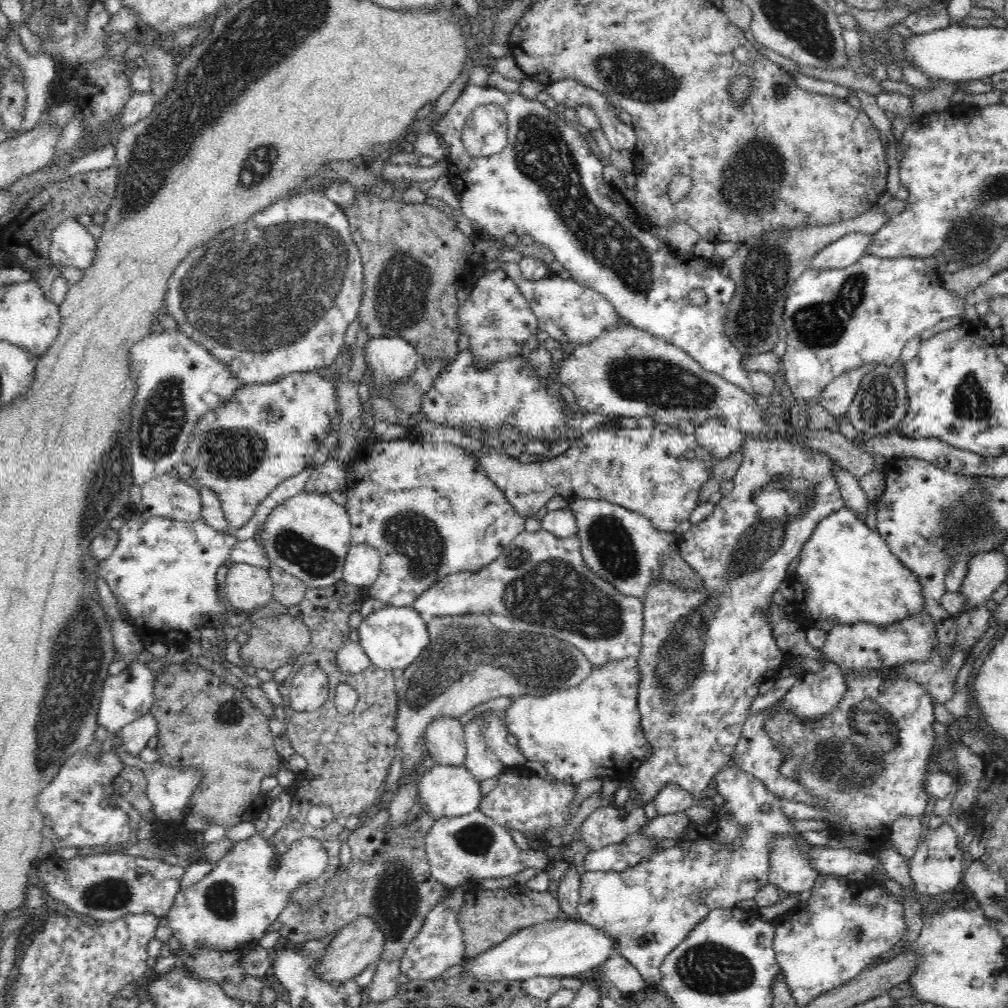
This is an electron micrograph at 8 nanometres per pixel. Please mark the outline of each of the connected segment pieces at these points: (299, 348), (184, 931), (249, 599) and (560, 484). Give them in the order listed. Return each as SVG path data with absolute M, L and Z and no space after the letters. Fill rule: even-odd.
M313 189L308 194L294 192L284 198L280 198L274 206L266 208L264 212L258 212L252 216L246 224L230 226L230 230L222 230L218 236L204 242L200 248L195 248L187 258L172 272L168 278L168 292L164 294L164 310L170 314L179 325L180 331L190 337L199 345L208 349L218 361L227 364L234 377L242 385L250 383L274 382L277 378L285 377L290 373L312 373L316 370L329 367L336 356L340 354L340 348L344 346L344 334L348 326L356 320L364 292L364 266L362 265L359 246L353 239L348 217L345 212L333 200L325 194Z
M257 832L246 840L235 842L232 850L225 852L206 878L190 888L178 891L174 904L165 916L173 932L172 939L177 942L177 961L186 967L186 972L216 981L218 985L226 979L234 981L236 985L241 983L243 976L248 975L240 964L241 958L258 946L268 926L277 920L291 901L293 890L320 878L327 870L326 866L326 849L322 841L314 837L299 838L289 846L286 854L282 854L282 858L277 858L274 847L261 833Z
M234 563L227 572L224 595L233 611L264 608L273 600L273 580L269 569L246 563Z
M616 423L598 426L585 435L578 436L572 445L568 446L565 453L549 460L521 462L508 456L504 450L490 447L487 444L475 457L480 468L484 469L490 480L504 491L508 502L523 517L534 516L540 508L544 508L553 495L562 496L568 503L572 503L578 498L598 498L642 514L656 529L666 532L673 531L676 522L689 520L689 516L698 506L700 488L708 480L709 466L718 464L718 460L711 456L709 450L704 450L696 442L695 436L682 434L676 428L664 427L662 432L660 430L656 432L654 428L652 430L638 427L622 428ZM690 450L696 454L696 458L692 460L688 456L684 457L684 454Z

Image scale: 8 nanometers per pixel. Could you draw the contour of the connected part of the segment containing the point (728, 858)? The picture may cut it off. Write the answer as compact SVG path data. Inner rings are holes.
M733 759L726 762L726 767L722 768L718 774L715 776L717 782L717 790L725 800L723 804L726 809L725 815L722 818L715 816L711 818L710 821L704 824L698 824L696 822L691 822L686 826L686 830L681 834L680 837L676 839L676 844L672 848L665 848L661 851L656 851L652 853L645 860L640 861L636 866L624 870L623 872L587 872L581 878L581 890L580 890L580 900L578 902L578 916L583 922L588 922L592 926L601 929L604 934L607 934L610 938L615 940L615 952L627 958L642 975L642 978L647 982L648 988L654 988L661 982L661 966L664 959L672 950L690 934L690 930L694 930L694 926L698 926L698 922L702 922L706 918L706 914L710 910L716 908L734 908L737 902L741 900L752 900L758 890L764 888L769 882L770 875L770 846L772 846L772 840L776 836L796 836L797 832L793 830L792 821L790 818L782 811L782 802L775 794L772 794L764 783L757 778L754 778L751 774L747 772L742 772L737 769ZM764 804L770 804L771 809L768 812L762 813L760 811L760 806Z

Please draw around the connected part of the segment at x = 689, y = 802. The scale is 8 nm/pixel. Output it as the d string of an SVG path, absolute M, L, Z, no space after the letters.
M670 782L655 796L653 805L657 814L666 816L666 814L678 814L696 807L700 805L700 799L680 788L678 784Z

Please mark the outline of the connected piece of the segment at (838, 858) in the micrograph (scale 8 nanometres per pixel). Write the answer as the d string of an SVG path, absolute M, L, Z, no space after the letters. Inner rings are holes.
M826 845L814 847L807 852L807 859L819 875L846 877L854 872L861 872L866 875L878 872L886 875L884 867L881 871L878 871L878 867L875 867L880 861L875 853L860 853L848 849L848 847L839 849L826 847Z

